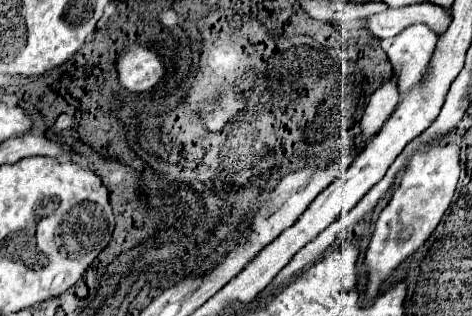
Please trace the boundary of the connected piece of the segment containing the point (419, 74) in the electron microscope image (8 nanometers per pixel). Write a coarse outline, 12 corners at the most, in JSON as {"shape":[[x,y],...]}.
{"shape":[[412,25],[394,39],[388,59],[400,95],[430,67],[438,35]]}

